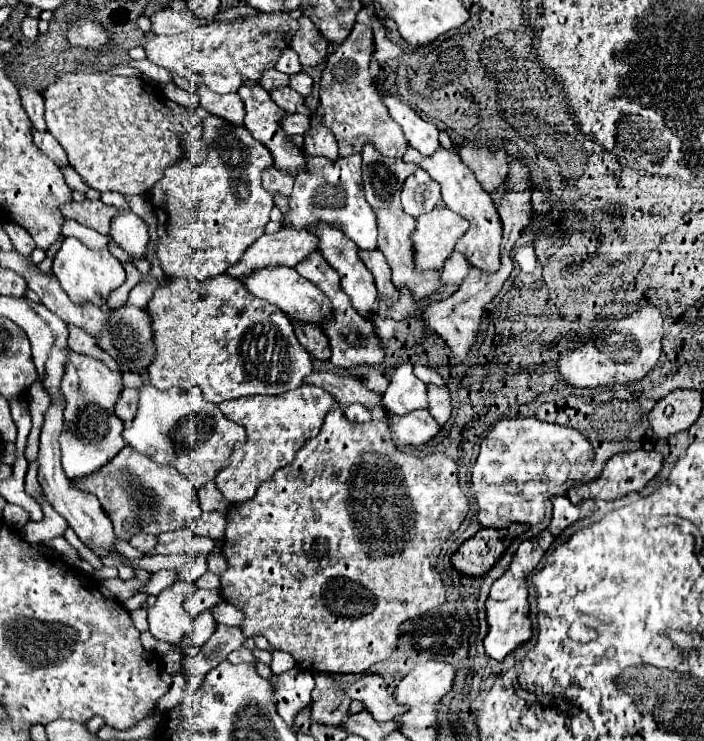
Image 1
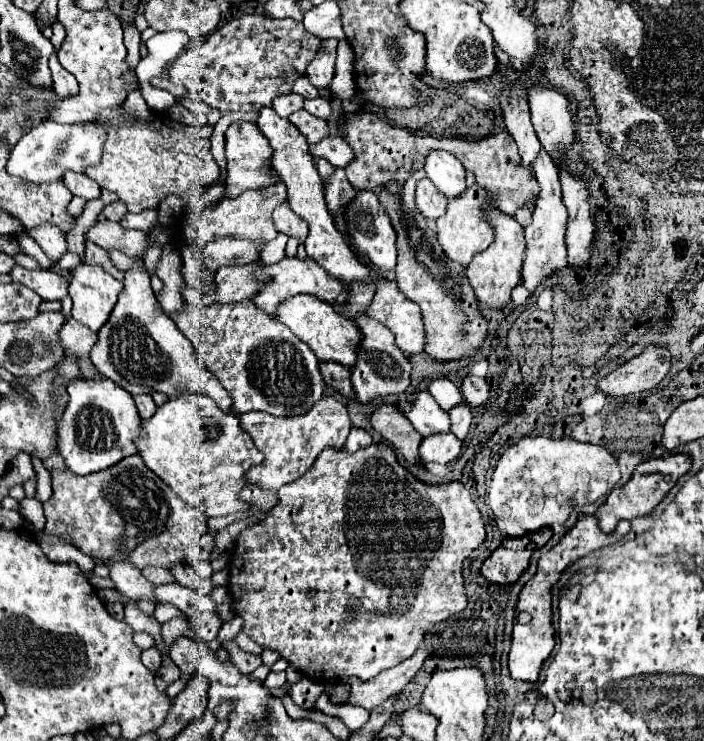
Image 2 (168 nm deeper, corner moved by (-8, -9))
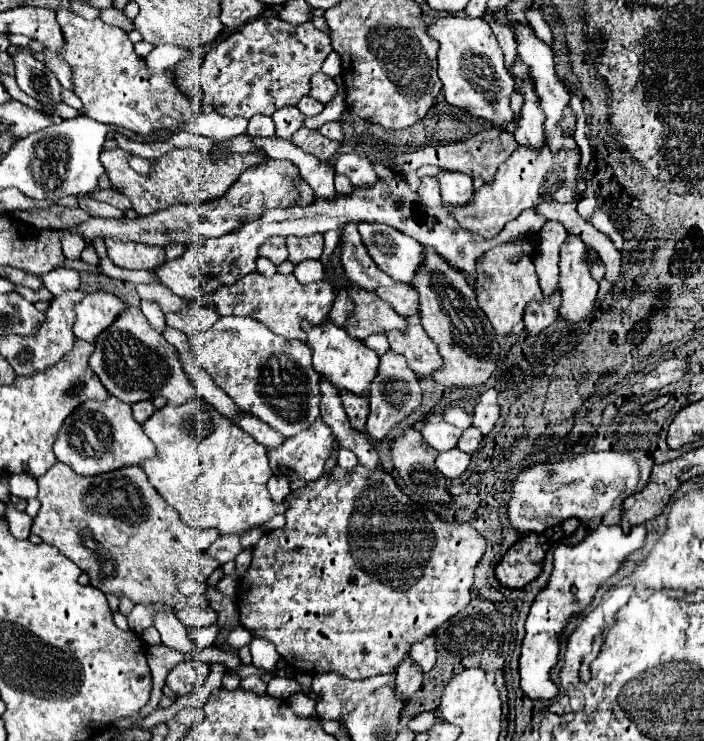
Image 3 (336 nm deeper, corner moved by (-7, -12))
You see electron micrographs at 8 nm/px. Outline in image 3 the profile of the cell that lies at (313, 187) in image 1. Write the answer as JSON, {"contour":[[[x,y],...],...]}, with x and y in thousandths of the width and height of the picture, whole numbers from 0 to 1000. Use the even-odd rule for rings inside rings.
{"contour":[[[510,302],[507,308],[510,308],[510,316],[513,316],[527,348],[533,351],[533,356],[547,370],[553,370],[561,381],[572,381],[572,383],[584,386],[592,364],[601,359],[604,335],[592,324],[572,318],[572,313],[561,313],[561,308],[550,308],[550,305],[538,305],[538,302]]]}

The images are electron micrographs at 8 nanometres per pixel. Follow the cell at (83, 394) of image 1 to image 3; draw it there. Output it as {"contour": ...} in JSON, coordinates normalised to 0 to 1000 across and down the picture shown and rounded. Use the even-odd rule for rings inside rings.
{"contour":[[[161,534],[149,543],[121,543],[89,570],[75,610],[84,623],[95,626],[104,637],[118,642],[135,642],[178,629],[200,626],[220,615],[220,602],[209,594],[200,572],[189,567],[186,548],[163,540]]]}

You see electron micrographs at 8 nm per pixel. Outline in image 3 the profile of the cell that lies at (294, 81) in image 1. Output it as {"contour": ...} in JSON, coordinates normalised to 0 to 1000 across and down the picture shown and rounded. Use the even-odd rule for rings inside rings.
{"contour":[[[464,165],[464,167],[459,167],[459,170],[453,173],[453,178],[456,178],[459,184],[464,184],[464,186],[470,186],[470,189],[482,189],[482,192],[487,192],[487,184],[490,184],[482,165]]]}

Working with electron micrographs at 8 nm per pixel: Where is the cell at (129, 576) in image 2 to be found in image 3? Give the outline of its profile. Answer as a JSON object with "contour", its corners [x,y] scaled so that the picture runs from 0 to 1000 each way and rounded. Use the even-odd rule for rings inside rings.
{"contour":[[[226,826],[220,834],[220,848],[229,856],[229,866],[251,880],[271,880],[274,869],[266,848],[251,837],[249,826]]]}

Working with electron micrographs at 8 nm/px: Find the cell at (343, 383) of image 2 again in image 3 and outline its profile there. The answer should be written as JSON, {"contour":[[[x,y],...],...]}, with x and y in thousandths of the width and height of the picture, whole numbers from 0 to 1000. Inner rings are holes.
{"contour":[[[487,529],[487,548],[493,556],[493,564],[499,570],[499,578],[507,583],[518,583],[518,570],[524,561],[524,543],[516,534],[504,534],[501,529]]]}

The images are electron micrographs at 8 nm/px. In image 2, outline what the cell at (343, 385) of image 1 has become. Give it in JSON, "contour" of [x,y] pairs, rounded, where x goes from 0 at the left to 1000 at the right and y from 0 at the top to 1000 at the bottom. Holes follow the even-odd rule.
{"contour":[[[528,544],[531,555],[523,560],[526,574],[540,584],[551,598],[557,598],[582,625],[594,625],[594,601],[599,587],[585,579],[585,571],[568,557],[563,547],[554,544]]]}

